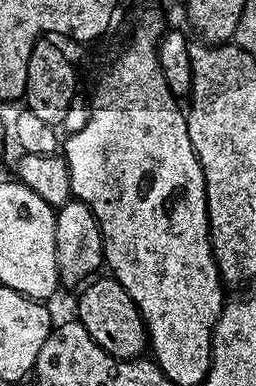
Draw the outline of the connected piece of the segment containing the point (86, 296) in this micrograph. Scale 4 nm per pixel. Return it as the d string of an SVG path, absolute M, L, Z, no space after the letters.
M103 275L82 285L84 288L79 296L77 319L109 355L116 356L118 360L142 357L148 351L149 337L139 307L133 302L133 298L129 298L129 294L120 286L118 280L110 275Z

